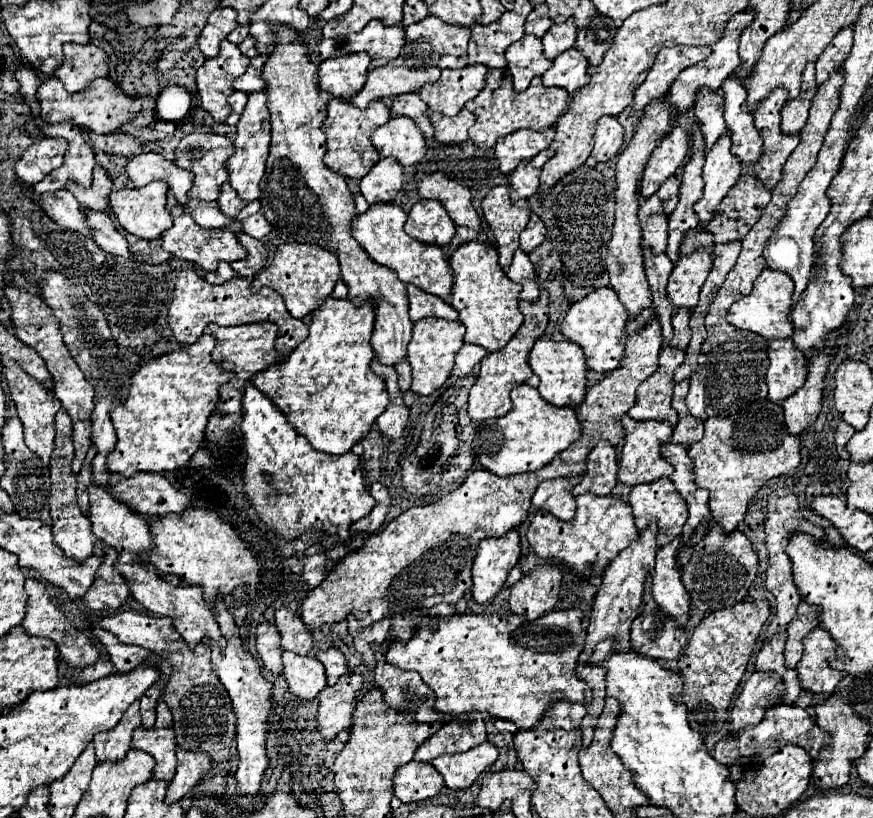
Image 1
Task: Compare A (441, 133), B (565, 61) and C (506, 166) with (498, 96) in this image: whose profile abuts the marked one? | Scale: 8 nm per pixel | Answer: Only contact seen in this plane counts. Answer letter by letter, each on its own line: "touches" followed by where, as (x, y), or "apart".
A: touches (474, 120)
B: touches (555, 85)
C: touches (520, 129)

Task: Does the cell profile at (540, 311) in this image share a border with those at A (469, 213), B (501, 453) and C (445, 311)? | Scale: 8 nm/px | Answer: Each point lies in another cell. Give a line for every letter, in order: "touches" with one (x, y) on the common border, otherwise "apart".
A: apart
B: touches (507, 412)
C: apart

